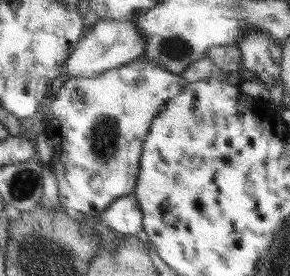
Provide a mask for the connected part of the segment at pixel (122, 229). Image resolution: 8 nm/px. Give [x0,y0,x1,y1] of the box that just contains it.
[95,193,143,235]

